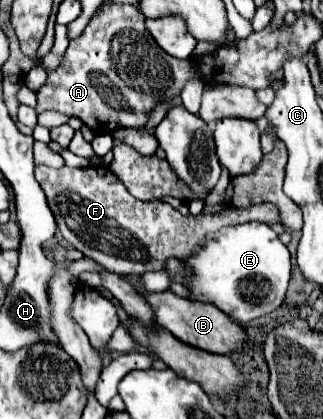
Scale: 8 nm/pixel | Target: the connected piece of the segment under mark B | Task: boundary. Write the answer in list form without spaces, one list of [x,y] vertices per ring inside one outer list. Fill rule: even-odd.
[[[127,275],[127,281],[137,289],[139,295],[145,297],[145,301],[151,305],[157,323],[171,331],[177,339],[181,339],[183,343],[189,343],[197,349],[209,351],[209,353],[231,353],[231,351],[239,351],[241,345],[245,345],[247,337],[245,331],[241,327],[237,327],[225,313],[221,313],[215,305],[207,305],[201,301],[189,301],[189,299],[181,299],[177,297],[173,291],[161,291],[161,293],[151,293],[147,289],[143,289],[143,283],[139,281],[137,275]]]

